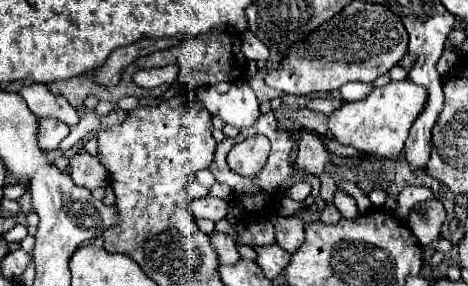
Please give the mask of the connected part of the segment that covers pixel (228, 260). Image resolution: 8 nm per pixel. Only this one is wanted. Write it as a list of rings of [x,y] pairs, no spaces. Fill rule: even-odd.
[[[213,232],[211,234],[211,246],[215,248],[215,252],[219,256],[219,264],[233,264],[241,258],[239,252],[237,252],[235,240],[231,236],[223,234],[223,232]]]

